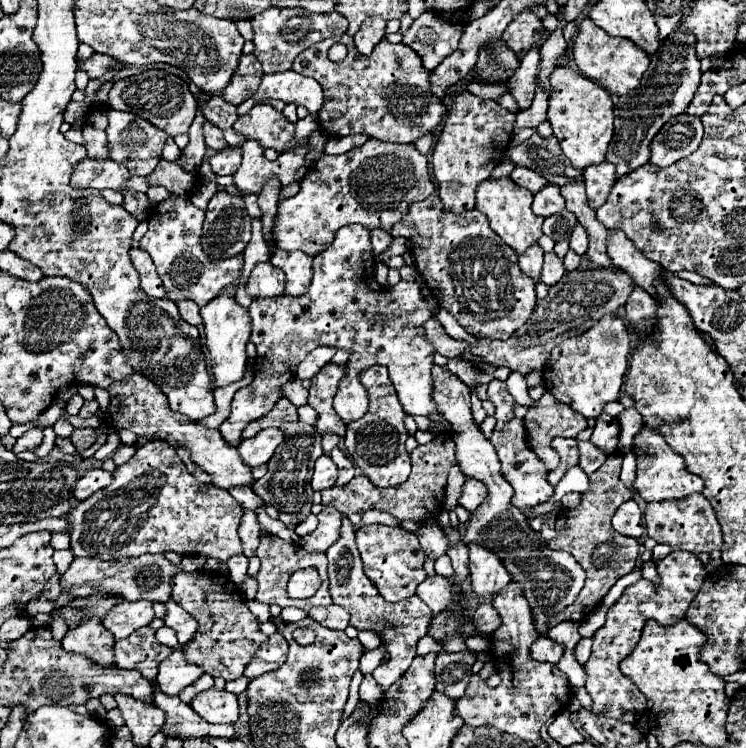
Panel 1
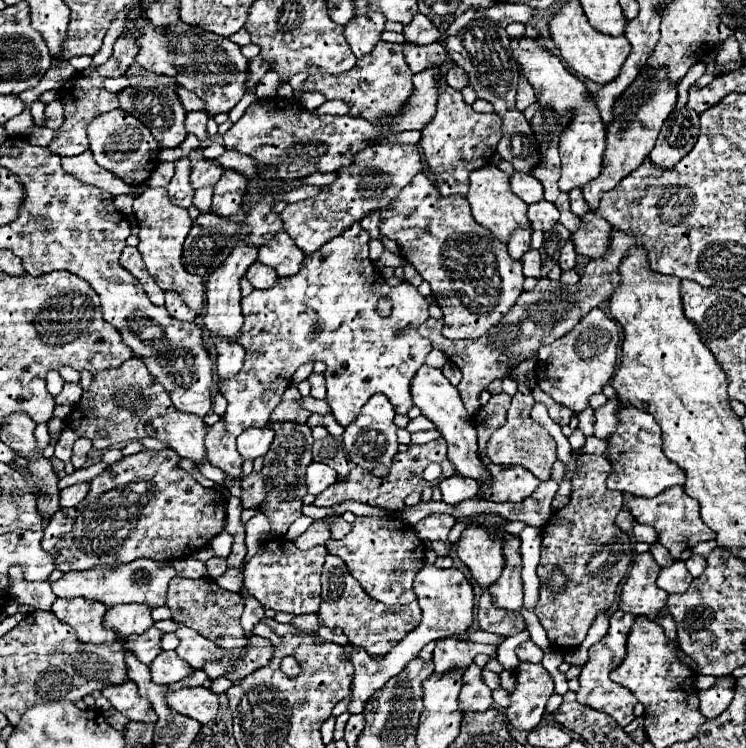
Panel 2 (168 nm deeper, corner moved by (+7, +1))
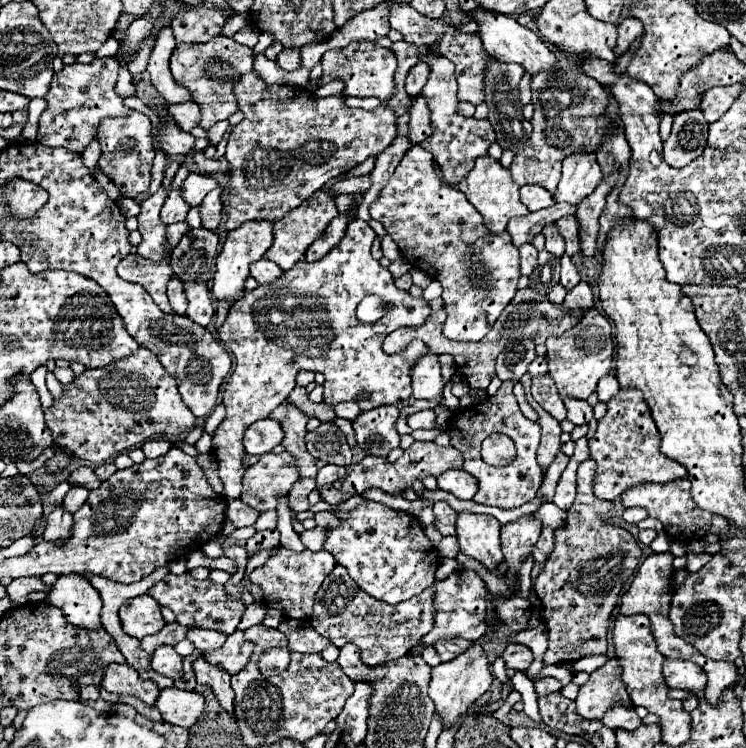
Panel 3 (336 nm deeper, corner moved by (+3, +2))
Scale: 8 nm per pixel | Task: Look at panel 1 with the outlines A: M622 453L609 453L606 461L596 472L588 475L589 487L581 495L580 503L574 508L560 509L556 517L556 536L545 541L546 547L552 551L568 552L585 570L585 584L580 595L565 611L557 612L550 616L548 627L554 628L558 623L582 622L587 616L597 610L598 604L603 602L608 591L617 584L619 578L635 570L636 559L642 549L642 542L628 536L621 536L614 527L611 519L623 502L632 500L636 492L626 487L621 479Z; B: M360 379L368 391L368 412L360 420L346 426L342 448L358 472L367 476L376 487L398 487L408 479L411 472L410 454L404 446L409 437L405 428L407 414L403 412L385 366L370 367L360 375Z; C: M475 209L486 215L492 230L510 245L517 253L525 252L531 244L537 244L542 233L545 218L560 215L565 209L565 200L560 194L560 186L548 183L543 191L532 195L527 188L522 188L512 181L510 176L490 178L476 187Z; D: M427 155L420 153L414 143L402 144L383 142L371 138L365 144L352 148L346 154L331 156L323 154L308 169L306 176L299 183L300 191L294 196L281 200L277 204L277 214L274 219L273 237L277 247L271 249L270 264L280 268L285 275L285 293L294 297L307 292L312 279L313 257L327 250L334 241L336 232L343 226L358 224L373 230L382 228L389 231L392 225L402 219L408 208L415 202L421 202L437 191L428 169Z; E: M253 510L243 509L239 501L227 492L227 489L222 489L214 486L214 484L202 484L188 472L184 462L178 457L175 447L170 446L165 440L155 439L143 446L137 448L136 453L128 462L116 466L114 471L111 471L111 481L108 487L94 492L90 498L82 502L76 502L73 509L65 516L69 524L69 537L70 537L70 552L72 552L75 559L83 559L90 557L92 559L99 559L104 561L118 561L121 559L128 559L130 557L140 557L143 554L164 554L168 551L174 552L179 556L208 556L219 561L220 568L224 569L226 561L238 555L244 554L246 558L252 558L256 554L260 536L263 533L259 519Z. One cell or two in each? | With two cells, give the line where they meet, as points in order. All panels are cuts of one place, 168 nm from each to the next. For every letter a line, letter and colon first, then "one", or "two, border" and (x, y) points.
A: one
B: one
C: two, border (533, 195), (531, 211), (544, 218)
D: two, border (277, 247), (287, 251), (300, 249), (313, 256)
E: two, border (243, 509), (237, 528), (242, 552)

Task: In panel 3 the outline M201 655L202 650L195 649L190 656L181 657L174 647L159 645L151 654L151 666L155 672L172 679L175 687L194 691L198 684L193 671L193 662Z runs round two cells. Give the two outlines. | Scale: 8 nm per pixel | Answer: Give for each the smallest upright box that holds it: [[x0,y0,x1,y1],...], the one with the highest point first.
[[151,645,183,681],[173,649,202,691]]

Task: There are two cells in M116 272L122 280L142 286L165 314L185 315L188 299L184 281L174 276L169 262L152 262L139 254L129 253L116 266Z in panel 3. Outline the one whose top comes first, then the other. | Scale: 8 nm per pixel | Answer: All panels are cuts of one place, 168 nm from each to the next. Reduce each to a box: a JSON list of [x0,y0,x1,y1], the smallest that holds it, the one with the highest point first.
[[116,253,174,313],[166,276,188,315]]

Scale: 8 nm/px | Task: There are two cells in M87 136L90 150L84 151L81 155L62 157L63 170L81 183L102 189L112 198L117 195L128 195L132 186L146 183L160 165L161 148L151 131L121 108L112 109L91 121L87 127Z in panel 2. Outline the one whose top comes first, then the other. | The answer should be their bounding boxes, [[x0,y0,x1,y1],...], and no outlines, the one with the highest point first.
[[87,108,161,186],[62,150,132,198]]

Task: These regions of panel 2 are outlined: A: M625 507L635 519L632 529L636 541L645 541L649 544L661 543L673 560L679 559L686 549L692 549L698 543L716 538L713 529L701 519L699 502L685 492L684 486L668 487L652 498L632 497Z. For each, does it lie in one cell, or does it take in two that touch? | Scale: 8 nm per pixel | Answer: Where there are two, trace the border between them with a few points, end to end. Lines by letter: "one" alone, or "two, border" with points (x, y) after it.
A: two, border (635, 522), (648, 524), (655, 532), (656, 541)

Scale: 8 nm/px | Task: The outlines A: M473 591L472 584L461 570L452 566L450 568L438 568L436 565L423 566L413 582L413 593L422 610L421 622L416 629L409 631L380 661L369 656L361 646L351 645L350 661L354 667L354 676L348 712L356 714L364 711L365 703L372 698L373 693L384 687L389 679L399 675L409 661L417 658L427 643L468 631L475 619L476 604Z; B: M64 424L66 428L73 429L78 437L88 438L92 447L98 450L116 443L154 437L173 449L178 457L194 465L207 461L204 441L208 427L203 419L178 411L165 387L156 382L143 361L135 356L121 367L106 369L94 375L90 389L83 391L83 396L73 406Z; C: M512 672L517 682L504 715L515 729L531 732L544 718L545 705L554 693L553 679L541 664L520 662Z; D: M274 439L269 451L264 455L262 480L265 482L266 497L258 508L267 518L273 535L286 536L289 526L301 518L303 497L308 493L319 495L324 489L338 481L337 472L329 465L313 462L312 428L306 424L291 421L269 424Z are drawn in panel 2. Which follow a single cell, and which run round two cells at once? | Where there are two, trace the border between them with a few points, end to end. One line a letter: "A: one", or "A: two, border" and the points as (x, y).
A: one
B: one
C: one
D: two, border (312, 462), (305, 468), (304, 475), (304, 483), (308, 492)

